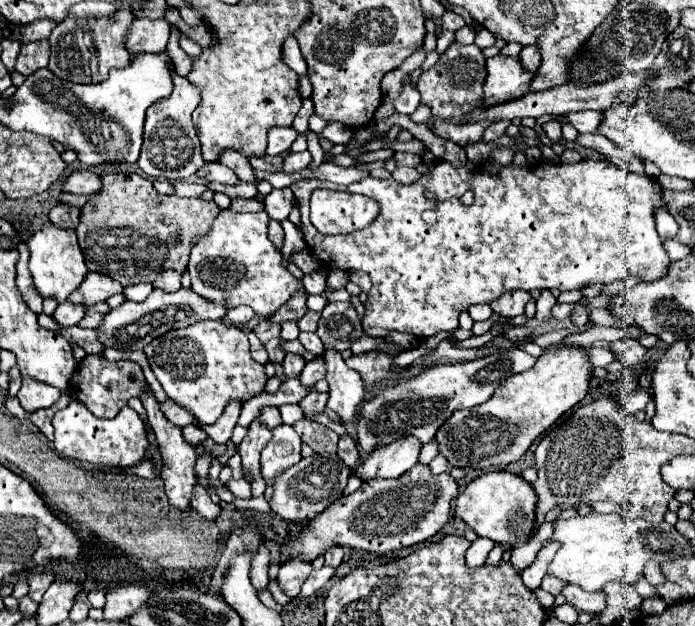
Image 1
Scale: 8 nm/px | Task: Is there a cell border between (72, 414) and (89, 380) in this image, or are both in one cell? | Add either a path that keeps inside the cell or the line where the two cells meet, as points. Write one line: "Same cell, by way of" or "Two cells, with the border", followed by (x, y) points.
Two cells, with the border (73, 399), (84, 404), (94, 416), (101, 419), (115, 418), (120, 413), (120, 410), (128, 405)

